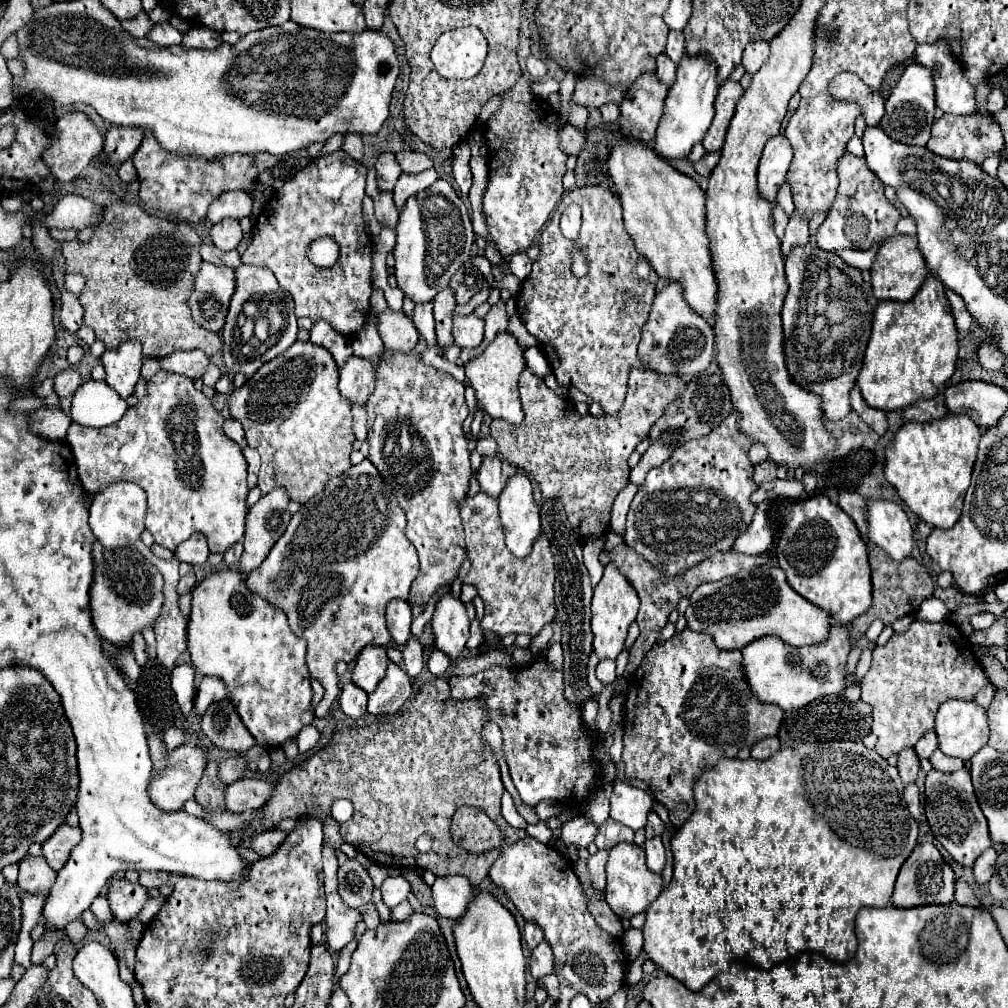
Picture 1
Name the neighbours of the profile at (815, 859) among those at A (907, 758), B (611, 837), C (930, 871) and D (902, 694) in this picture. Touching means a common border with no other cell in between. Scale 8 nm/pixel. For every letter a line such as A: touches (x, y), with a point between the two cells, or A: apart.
A: touches (900, 776)
B: apart
C: touches (899, 871)
D: touches (879, 754)

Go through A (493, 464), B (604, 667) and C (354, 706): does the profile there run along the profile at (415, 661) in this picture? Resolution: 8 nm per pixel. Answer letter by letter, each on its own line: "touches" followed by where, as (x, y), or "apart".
A: apart
B: apart
C: apart

